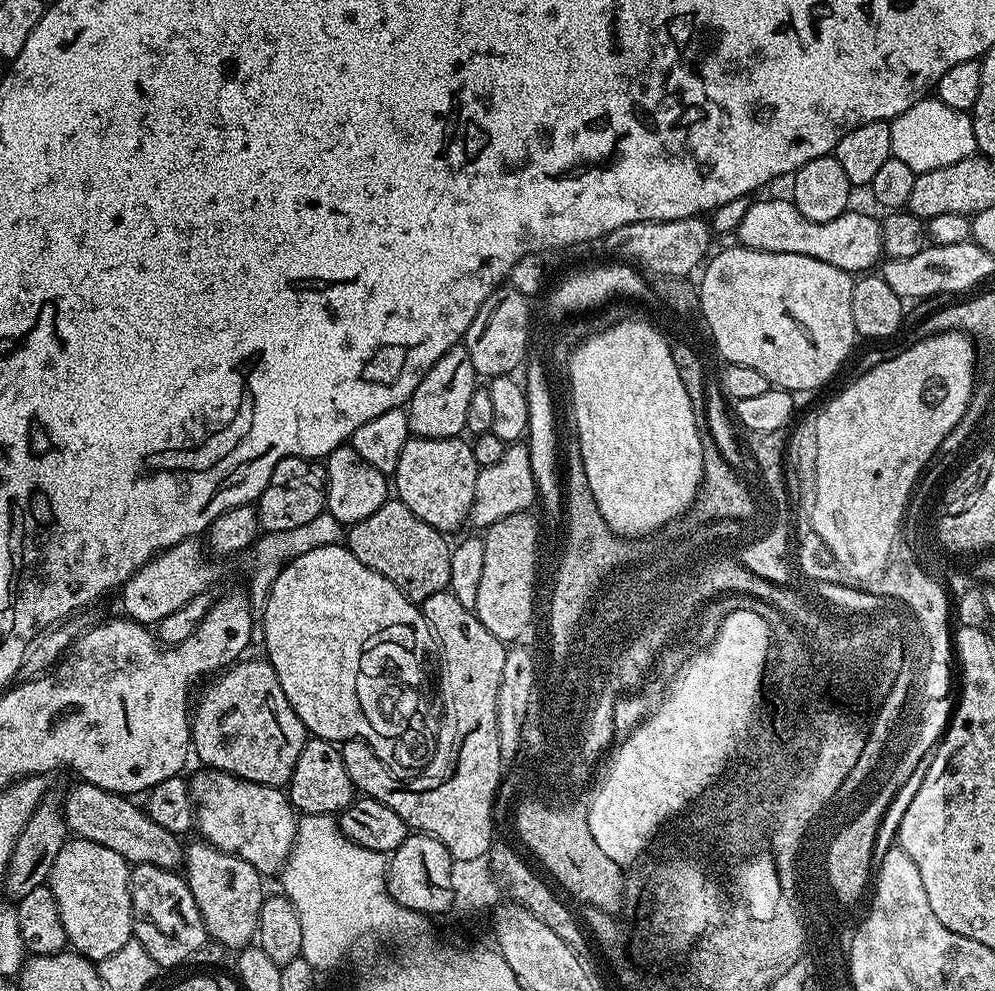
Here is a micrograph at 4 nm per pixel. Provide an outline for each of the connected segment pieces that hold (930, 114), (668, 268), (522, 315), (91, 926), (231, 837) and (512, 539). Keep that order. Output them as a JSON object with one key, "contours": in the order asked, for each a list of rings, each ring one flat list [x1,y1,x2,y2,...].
{"contours":[[[920,100,910,106,910,110,895,116,890,123,892,156,898,162,906,162,906,166,910,166,914,173,942,170,942,166,954,166,954,162,962,162,967,156,977,155,971,115,954,110,954,106,946,106,946,102,941,100]],[[707,219,701,223,691,220,646,221,611,229,606,243,609,250,616,255,613,257,617,261,631,262,636,266,641,264,652,272,661,272,665,278,688,278,692,276,692,271,695,273,705,263,712,239,714,233]],[[510,286,494,289,490,298,482,302,462,341,470,354,470,362,474,362,477,377,507,376,515,373,515,368,519,369,525,363,530,352,528,331,532,328,532,322,534,326,534,308,528,304,531,304,529,297]],[[69,838,64,841,62,850,58,850,58,858,54,858,54,866,52,867,52,875,50,877,50,887,54,894,54,900,58,902,58,914,62,914,62,926,66,926,69,945,71,945,79,955,85,956,85,958,90,961,99,962,106,958,110,958,110,954,118,954,118,950,122,950,122,946,126,946,126,942,133,939,132,899,130,898,131,877,132,874,128,861,122,858,122,854,114,854,114,850,110,850,110,846,98,846,98,842,90,842,89,840,81,840,79,838]],[[201,767,199,771,190,776,190,795,192,807,196,809,195,827,198,832,200,828,199,835,218,850,233,852,235,856,250,862,250,866,254,866,254,870,258,870,261,877,269,878,268,876,274,875,275,872,277,875,288,863,288,856,292,853,292,846,296,841,298,813,293,808,292,801,281,789,243,780,217,768]],[[531,511,510,514,510,518,490,525,482,539,486,555,482,578,478,581,475,614,494,638,519,641,532,624,532,603,536,600,536,547,542,544,541,525]]]}

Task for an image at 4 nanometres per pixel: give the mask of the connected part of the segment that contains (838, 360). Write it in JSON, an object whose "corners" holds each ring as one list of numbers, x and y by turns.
{"corners":[[743,246,735,247,722,249,716,257,713,255,703,265,702,271,699,273,699,276,701,275,700,282,698,281,700,312,708,323,709,334,719,359,722,358,721,361,729,364,754,366,754,370,759,370,767,378,771,387,784,388,793,394,812,392,815,388,822,387,843,366,844,359,851,354,852,347,858,343,856,327,854,326,854,310,851,308,849,277,840,273,837,268,831,268,826,262,818,262,818,258,806,258,806,254,778,254,777,252,763,252]]}

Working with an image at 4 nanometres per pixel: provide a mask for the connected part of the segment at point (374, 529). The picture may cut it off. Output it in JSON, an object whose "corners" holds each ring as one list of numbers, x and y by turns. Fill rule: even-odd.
{"corners":[[389,498,370,518,359,520,347,529,346,547,362,562,370,566,382,578,394,582,406,598,423,602,430,594,438,594,448,588,450,582,450,554,452,553,445,533,422,522,399,498]]}

